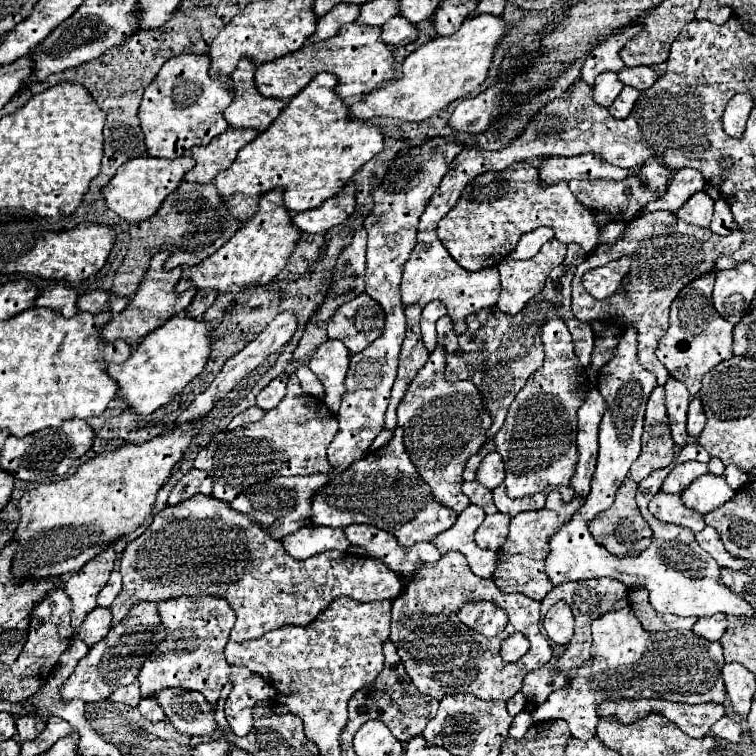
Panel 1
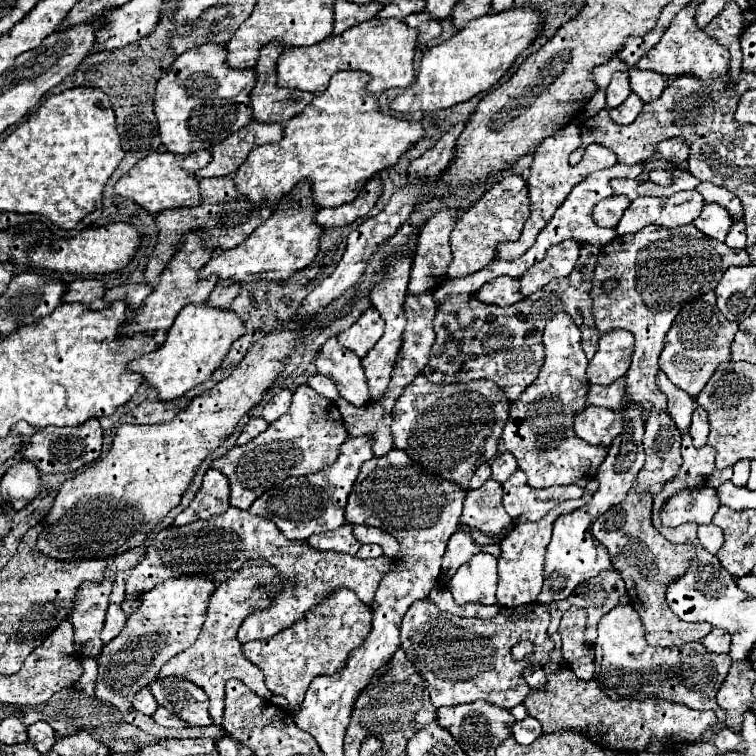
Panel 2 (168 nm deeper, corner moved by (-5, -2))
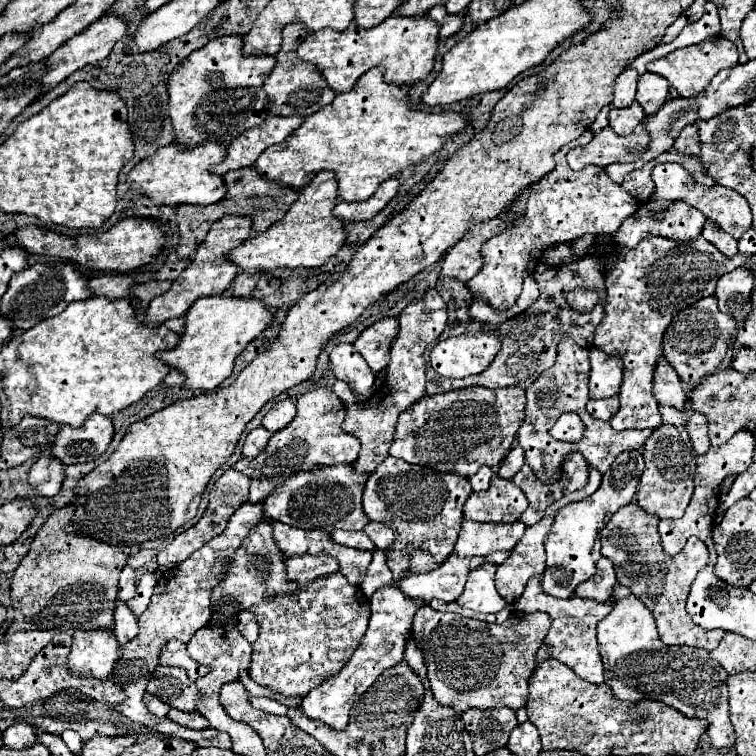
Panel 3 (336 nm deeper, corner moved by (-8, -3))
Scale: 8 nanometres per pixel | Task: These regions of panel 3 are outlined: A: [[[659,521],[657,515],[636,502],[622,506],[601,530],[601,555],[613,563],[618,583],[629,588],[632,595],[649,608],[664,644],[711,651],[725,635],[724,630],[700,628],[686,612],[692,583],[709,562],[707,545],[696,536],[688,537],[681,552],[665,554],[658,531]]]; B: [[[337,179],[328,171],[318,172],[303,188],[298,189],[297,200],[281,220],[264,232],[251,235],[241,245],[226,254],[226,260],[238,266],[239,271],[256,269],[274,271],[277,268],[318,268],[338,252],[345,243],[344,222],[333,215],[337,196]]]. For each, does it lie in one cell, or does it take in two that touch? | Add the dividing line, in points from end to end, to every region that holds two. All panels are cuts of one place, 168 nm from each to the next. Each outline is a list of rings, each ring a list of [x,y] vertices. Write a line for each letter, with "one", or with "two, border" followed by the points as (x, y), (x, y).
A: one
B: one

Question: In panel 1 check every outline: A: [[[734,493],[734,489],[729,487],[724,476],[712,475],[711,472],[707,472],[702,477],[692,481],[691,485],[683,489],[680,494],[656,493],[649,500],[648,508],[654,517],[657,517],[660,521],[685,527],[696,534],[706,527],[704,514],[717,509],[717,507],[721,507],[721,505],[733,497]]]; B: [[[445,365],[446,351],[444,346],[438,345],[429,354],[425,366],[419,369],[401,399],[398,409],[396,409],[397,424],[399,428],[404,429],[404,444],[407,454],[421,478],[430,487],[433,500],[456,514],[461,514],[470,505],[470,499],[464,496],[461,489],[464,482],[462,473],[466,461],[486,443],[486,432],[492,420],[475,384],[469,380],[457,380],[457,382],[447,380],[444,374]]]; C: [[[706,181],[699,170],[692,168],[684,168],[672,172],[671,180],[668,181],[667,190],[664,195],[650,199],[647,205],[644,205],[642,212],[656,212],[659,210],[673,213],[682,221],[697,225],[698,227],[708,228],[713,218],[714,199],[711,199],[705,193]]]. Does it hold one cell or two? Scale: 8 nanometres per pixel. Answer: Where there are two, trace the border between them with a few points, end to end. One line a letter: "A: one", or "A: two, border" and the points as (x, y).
A: two, border (680, 494), (680, 500), (687, 507), (703, 514)
B: one
C: two, border (703, 190), (697, 190), (675, 212)

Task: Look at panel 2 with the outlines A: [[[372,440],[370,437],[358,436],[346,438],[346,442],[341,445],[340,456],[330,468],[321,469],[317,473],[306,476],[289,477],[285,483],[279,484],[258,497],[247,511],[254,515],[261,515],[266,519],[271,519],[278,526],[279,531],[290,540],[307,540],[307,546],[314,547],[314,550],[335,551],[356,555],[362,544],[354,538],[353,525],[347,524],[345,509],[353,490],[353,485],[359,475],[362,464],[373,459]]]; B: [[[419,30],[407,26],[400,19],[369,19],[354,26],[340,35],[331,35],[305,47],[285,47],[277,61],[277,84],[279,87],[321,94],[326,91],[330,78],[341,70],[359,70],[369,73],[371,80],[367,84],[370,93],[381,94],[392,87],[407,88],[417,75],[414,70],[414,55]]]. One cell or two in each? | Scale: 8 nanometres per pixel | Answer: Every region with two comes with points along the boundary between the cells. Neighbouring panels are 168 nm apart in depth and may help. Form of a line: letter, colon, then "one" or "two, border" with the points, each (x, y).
A: two, border (346, 524), (344, 523), (341, 526), (312, 534), (306, 539)
B: one

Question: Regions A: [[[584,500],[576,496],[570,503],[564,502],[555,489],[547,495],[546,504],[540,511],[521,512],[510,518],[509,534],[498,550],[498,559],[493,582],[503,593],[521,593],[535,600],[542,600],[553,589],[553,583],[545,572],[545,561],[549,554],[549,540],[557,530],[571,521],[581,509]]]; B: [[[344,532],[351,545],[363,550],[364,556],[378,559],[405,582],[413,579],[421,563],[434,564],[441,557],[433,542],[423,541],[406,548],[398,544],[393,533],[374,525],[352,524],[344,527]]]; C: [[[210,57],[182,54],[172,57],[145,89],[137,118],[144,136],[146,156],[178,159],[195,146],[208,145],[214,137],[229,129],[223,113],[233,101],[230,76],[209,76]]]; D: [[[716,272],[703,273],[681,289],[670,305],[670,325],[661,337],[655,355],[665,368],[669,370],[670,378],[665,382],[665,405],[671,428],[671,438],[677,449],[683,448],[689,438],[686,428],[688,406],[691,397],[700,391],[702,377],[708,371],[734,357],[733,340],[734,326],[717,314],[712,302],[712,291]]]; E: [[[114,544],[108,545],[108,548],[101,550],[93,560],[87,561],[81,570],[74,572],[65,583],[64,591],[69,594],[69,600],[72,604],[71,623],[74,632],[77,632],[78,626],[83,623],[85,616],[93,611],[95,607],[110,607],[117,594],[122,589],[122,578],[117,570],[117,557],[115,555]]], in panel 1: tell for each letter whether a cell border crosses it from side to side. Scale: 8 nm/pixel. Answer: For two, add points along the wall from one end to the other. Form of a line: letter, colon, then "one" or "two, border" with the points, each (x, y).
A: one
B: one
C: one
D: two, border (670, 377), (672, 376), (680, 380), (691, 396)
E: two, border (116, 569), (109, 574), (108, 580), (96, 595), (95, 602), (98, 605)

